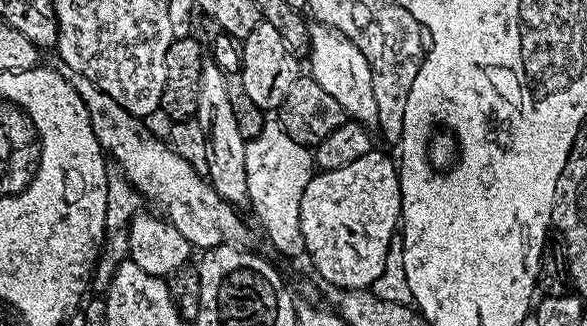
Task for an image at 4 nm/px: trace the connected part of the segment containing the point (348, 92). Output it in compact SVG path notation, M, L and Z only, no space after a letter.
M314 24L310 26L309 58L309 77L314 78L316 84L324 88L324 92L330 93L335 98L336 104L344 108L347 119L361 122L367 128L377 127L378 113L376 112L376 92L372 92L372 68L364 52L360 52L356 44L349 42L342 33L331 26Z

